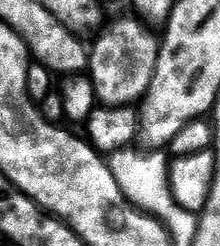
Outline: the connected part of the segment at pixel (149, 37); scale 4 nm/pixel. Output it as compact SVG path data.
M135 17L120 18L96 43L91 43L87 73L100 106L132 106L139 103L154 80L161 39Z

